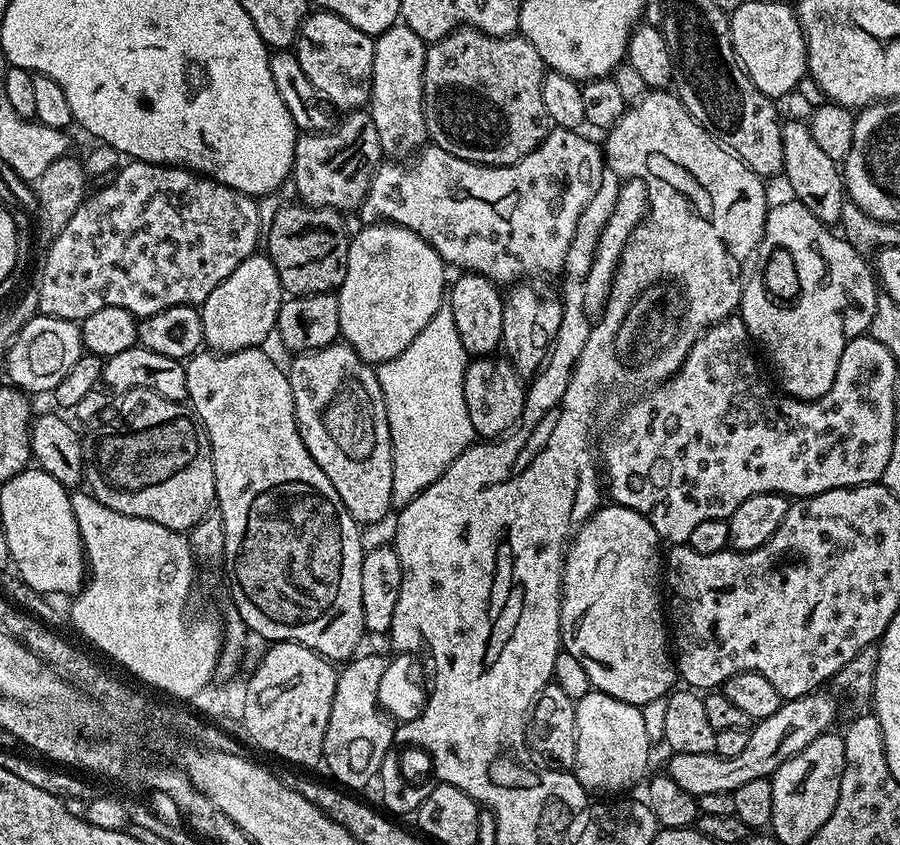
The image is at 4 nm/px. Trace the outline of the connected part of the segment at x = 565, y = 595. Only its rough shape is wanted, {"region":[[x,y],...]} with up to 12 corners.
{"region":[[612,502],[564,558],[558,640],[593,689],[677,683],[662,541]]}

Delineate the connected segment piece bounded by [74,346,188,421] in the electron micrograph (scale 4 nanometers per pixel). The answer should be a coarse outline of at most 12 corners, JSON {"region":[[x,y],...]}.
{"region":[[137,346],[104,360],[74,409],[94,419],[131,388],[188,400],[184,364]]}

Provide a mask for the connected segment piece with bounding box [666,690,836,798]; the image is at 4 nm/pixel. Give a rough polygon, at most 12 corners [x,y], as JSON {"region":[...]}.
{"region":[[824,690],[755,721],[742,754],[669,755],[666,774],[697,798],[769,778],[833,727]]}

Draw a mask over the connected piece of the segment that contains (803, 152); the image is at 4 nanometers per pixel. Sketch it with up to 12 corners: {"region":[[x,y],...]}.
{"region":[[785,119],[782,176],[823,224],[846,203],[841,165]]}

